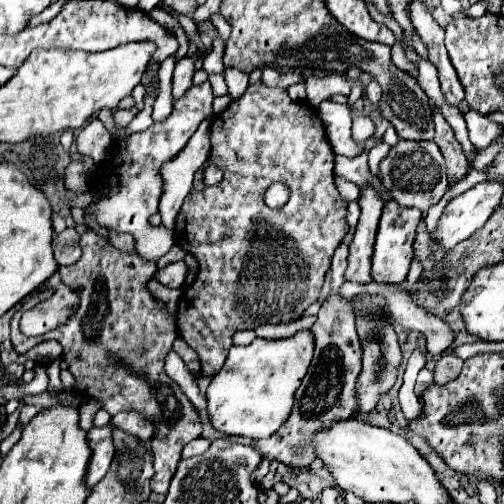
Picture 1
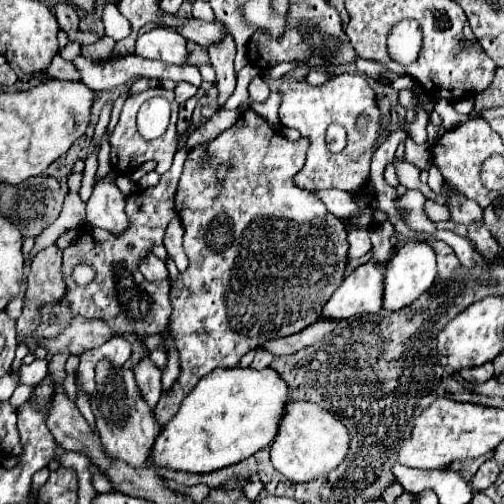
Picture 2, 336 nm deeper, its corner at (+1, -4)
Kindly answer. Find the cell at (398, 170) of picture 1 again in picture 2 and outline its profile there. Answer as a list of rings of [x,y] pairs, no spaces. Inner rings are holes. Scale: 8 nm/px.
[[[449,188],[445,190],[445,194],[451,198],[451,204],[449,204],[451,222],[463,224],[463,226],[469,226],[471,222],[483,222],[483,208],[477,206],[477,202],[467,200],[461,194],[451,194]]]

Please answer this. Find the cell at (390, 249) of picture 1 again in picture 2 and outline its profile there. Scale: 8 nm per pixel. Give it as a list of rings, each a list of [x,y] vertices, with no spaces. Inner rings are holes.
[[[373,260],[351,272],[323,306],[323,320],[347,320],[375,314],[381,310],[385,268]]]

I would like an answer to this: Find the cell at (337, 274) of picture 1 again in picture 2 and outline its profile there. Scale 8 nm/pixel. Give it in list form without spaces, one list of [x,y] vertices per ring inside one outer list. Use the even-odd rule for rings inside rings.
[[[351,226],[347,232],[349,238],[349,258],[361,258],[371,250],[371,240],[369,240],[369,230],[367,228],[355,228]]]

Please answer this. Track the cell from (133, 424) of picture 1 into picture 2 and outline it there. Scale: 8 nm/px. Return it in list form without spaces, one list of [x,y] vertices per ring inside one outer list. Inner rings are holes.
[[[143,358],[143,362],[137,362],[137,366],[133,366],[137,384],[141,386],[141,394],[145,398],[145,402],[155,408],[159,396],[161,396],[161,370],[149,360]]]

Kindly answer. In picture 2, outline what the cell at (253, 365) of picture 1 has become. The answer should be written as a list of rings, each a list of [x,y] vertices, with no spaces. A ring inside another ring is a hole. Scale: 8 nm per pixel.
[[[217,368],[197,382],[177,414],[161,428],[149,460],[159,468],[189,474],[207,474],[247,460],[273,442],[285,404],[287,384],[275,370]]]

